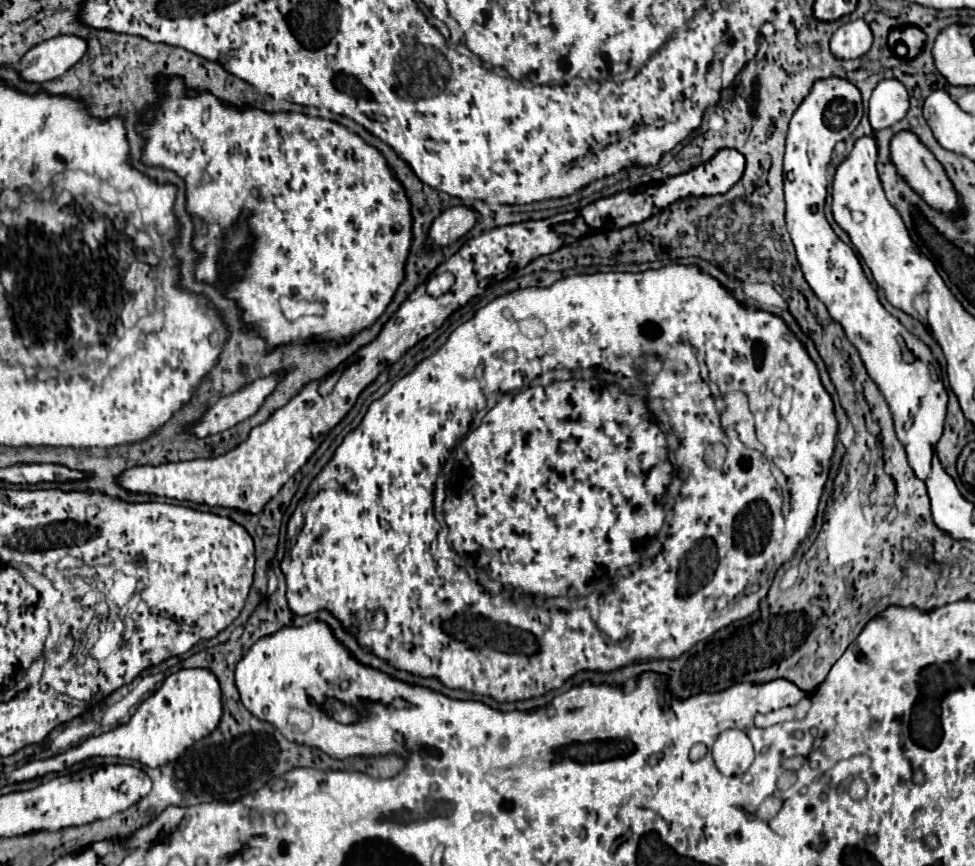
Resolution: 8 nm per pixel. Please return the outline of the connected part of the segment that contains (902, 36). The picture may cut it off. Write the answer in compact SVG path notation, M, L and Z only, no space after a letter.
M902 26L902 28L894 28L890 32L888 44L892 48L896 48L898 44L904 44L906 46L906 58L914 58L922 50L924 40L926 40L926 34L920 28L916 28L916 26Z

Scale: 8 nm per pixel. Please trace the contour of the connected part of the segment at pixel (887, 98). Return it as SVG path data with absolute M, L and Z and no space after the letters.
M894 78L878 82L870 96L868 118L873 130L896 124L908 112L908 90Z

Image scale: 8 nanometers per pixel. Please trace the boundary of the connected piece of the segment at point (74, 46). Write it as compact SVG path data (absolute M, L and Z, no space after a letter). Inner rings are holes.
M58 36L30 48L18 66L18 74L26 82L48 82L62 76L70 66L82 60L86 40L76 36Z

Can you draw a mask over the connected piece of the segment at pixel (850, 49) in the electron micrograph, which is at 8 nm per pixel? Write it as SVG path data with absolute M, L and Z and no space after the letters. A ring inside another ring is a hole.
M850 20L842 24L832 40L830 40L830 50L834 52L836 58L860 58L866 54L872 46L872 30L864 20Z

